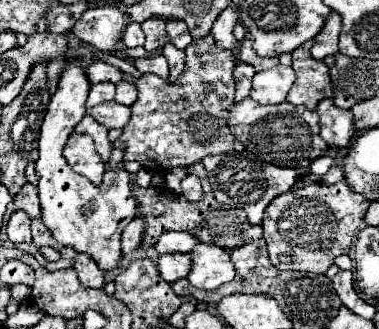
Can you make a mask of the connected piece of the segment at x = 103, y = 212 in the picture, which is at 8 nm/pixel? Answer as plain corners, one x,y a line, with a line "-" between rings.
77,55
67,57
67,65
61,71
61,79
55,95
49,101
41,137
39,137
39,159
35,171
39,177
39,201
43,223
49,227
51,235
65,247
73,247
77,253
87,253
93,257
101,271
113,271
123,259
121,251
121,233
127,223
135,217
137,203
131,193
129,173
125,169
109,169
103,175
101,185
93,185
79,173
73,173
63,157
63,147
69,133
85,115
85,101
89,95
91,83
85,73
85,67
79,63

